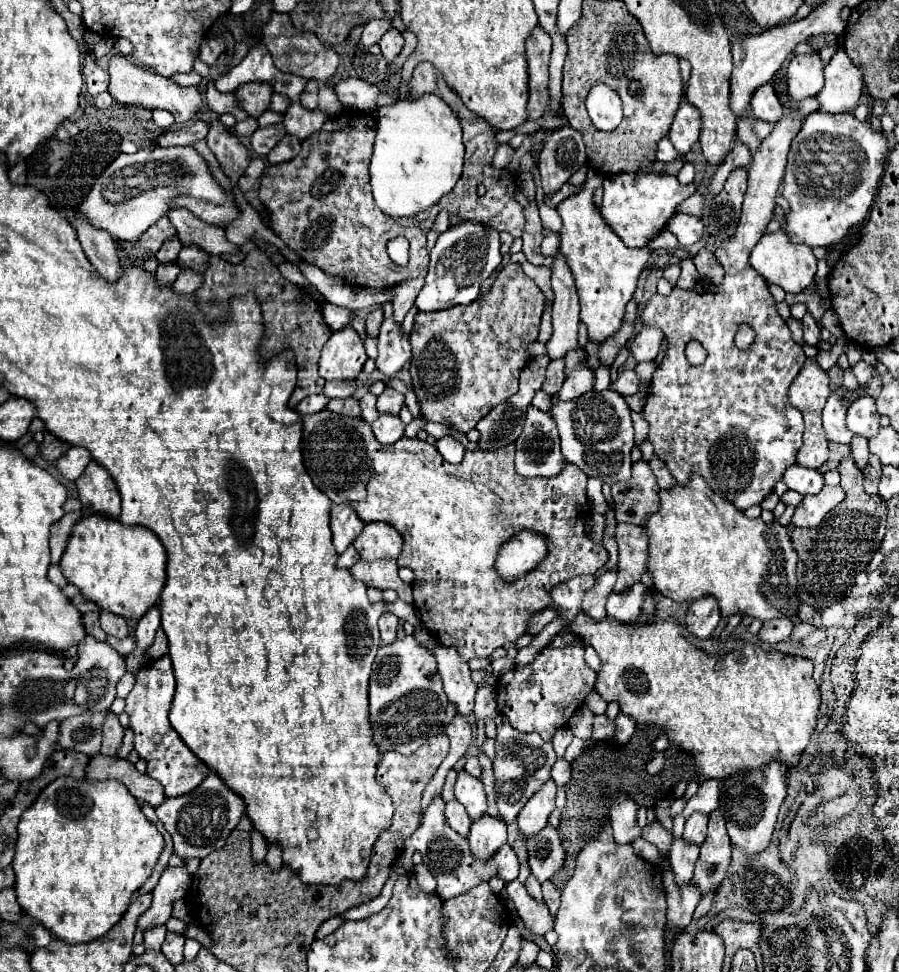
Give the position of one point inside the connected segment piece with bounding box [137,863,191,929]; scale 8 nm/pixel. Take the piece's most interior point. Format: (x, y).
(175, 881)

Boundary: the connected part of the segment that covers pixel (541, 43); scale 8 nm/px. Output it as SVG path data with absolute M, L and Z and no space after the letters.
M537 25L525 43L525 59L529 65L529 105L527 105L529 121L539 121L547 109L549 53L551 53L551 37L543 31L543 27Z

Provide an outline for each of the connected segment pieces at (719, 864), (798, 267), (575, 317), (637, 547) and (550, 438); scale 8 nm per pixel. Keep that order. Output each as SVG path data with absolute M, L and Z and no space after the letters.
M713 811L709 815L709 833L701 845L701 855L695 865L693 883L701 889L701 893L717 889L727 873L729 863L731 863L731 839L725 831L723 815L719 815L719 811Z
M779 229L775 233L765 233L761 237L761 241L757 243L757 247L753 249L753 269L759 275L763 275L769 283L779 285L787 293L799 293L811 285L815 271L817 271L817 259L811 251L811 247L807 247L803 243L791 243L791 239L787 239L785 231Z
M561 253L555 255L555 267L551 275L553 283L553 335L545 343L547 355L551 361L561 359L569 349L575 349L578 346L578 328L579 328L579 299L575 291L575 281L565 265L565 259Z
M619 523L617 525L617 545L619 545L619 577L613 593L621 593L631 585L639 583L645 575L647 561L647 535L641 525Z
M533 405L527 407L525 425L515 445L515 469L523 477L553 477L565 467L555 421Z

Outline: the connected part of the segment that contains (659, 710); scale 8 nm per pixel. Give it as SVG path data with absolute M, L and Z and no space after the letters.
M581 611L571 623L571 631L583 637L583 641L601 657L603 667L597 673L595 691L605 701L617 701L621 713L635 717L637 723L655 723L663 729L671 739L671 745L685 747L695 755L697 773L703 773L707 779L723 779L731 773L753 771L773 757L783 765L795 765L813 735L819 699L817 683L811 677L813 663L805 657L763 651L753 643L745 643L729 655L709 655L685 639L681 623L673 617L645 625L631 625L615 619L593 621Z

